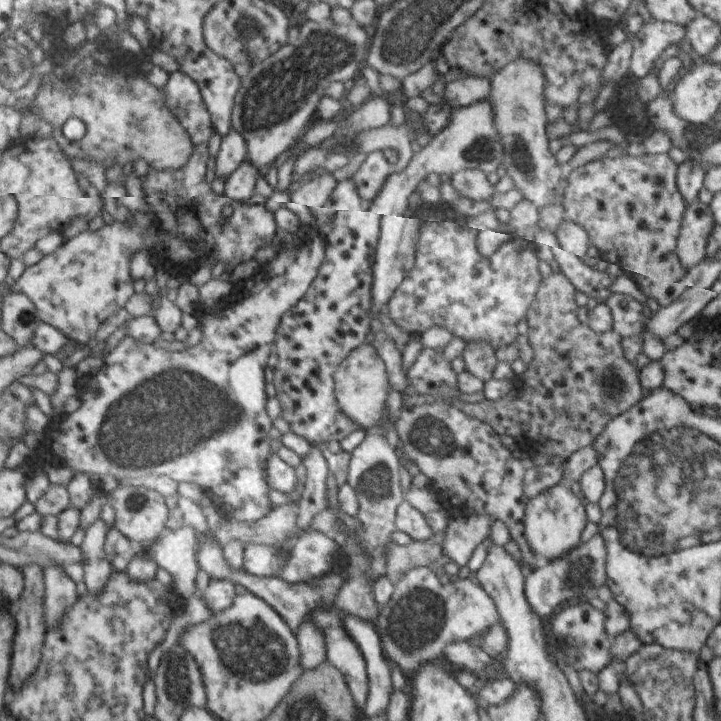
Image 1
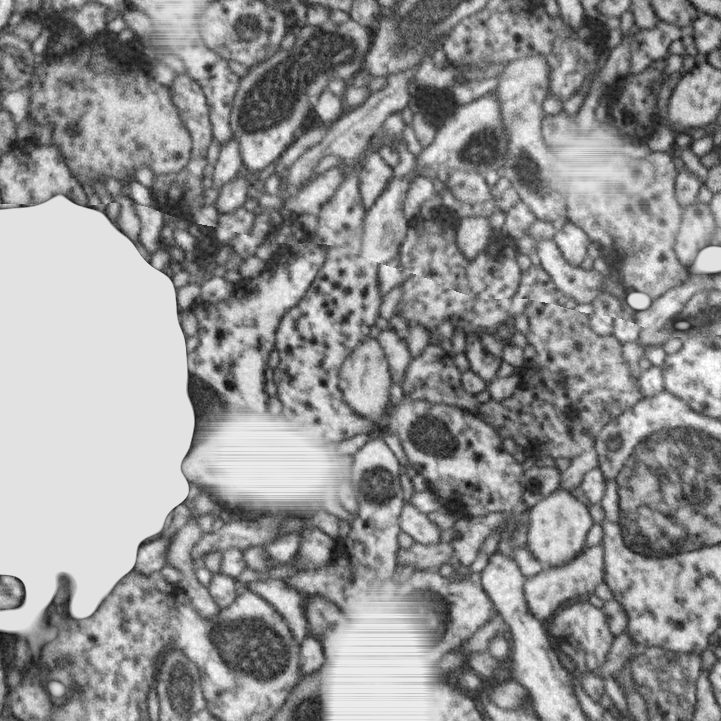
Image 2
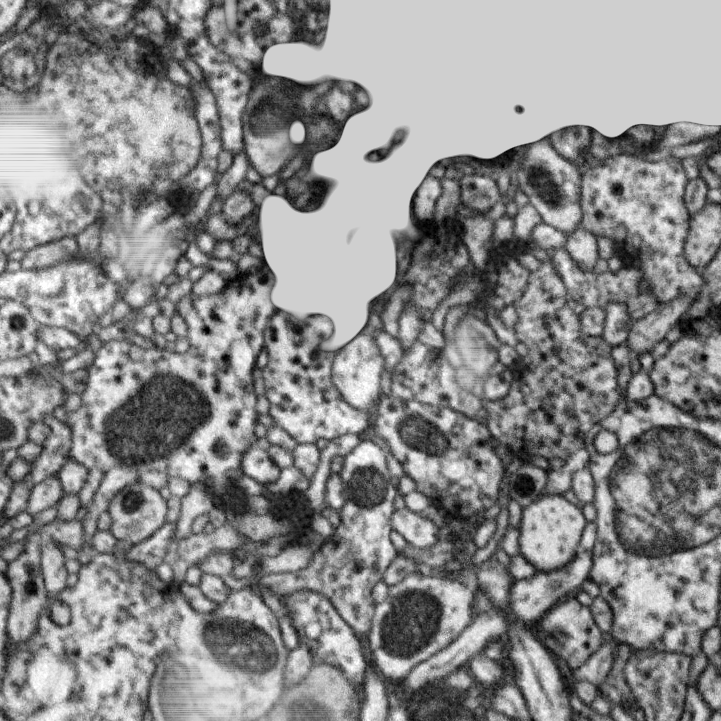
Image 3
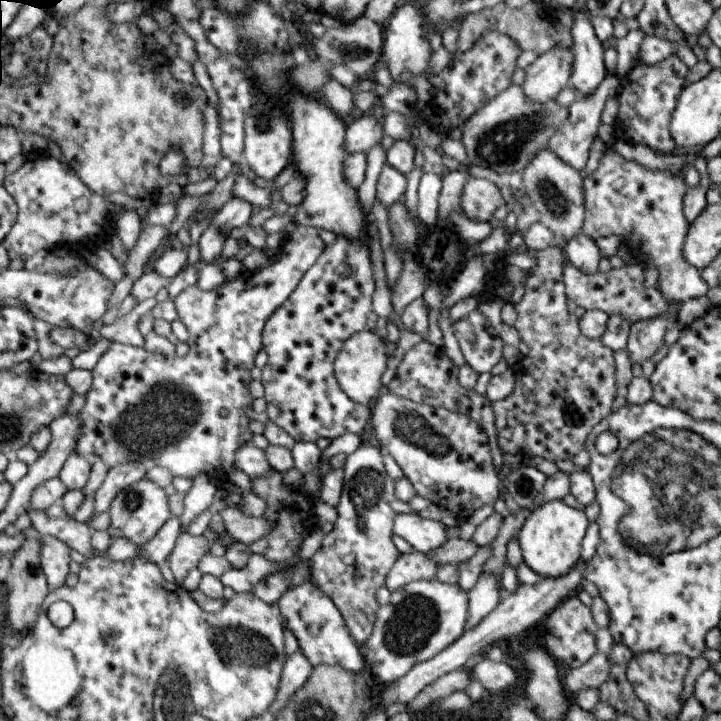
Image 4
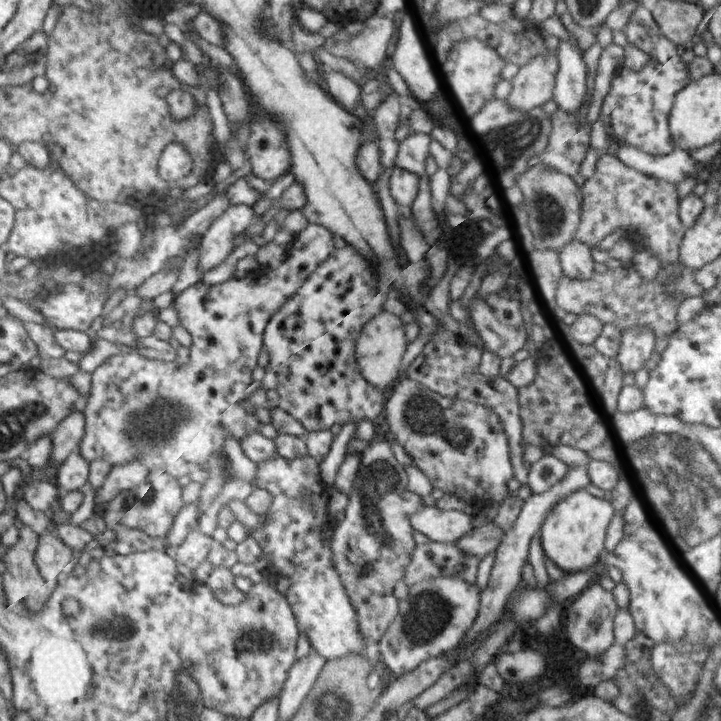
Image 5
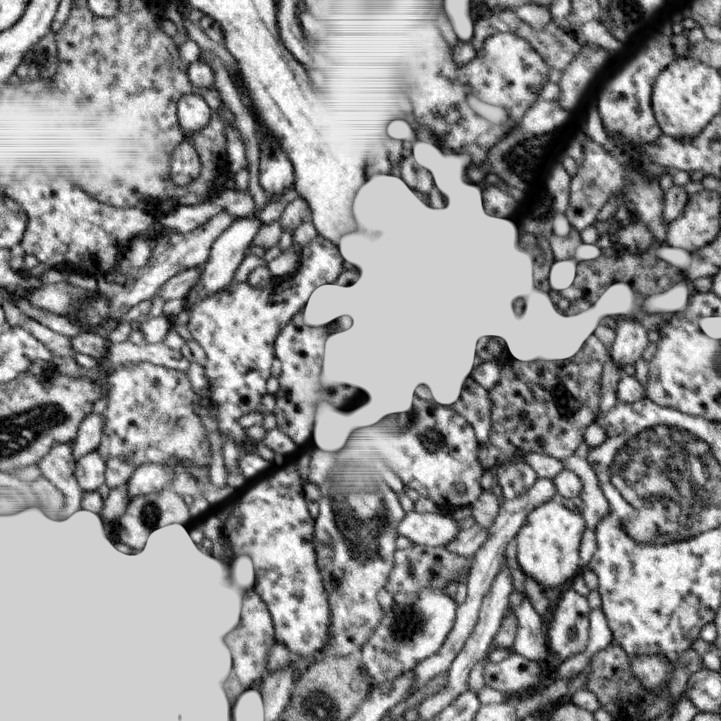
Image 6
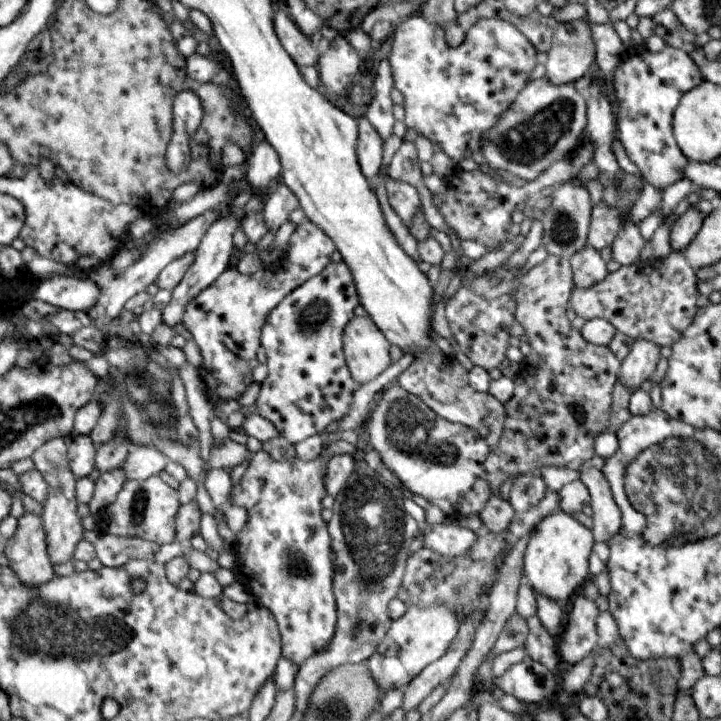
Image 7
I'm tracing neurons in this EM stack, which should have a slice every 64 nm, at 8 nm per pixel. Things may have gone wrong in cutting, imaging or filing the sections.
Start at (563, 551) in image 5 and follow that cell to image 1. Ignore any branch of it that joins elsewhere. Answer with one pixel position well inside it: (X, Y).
(554, 521)

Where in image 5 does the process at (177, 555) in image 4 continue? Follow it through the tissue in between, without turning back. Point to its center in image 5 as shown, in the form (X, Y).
(195, 548)

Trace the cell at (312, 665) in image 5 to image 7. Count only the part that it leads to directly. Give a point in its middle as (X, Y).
(285, 706)

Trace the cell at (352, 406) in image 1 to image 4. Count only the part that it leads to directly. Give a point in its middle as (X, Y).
(359, 366)

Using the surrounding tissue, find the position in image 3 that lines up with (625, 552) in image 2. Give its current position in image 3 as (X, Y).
(615, 551)

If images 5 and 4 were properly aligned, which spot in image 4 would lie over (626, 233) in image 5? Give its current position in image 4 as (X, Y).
(631, 232)

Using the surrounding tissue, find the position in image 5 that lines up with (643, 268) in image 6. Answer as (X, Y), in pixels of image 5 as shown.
(654, 284)

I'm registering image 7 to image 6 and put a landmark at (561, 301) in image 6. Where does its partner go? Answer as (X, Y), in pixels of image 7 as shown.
(577, 316)

